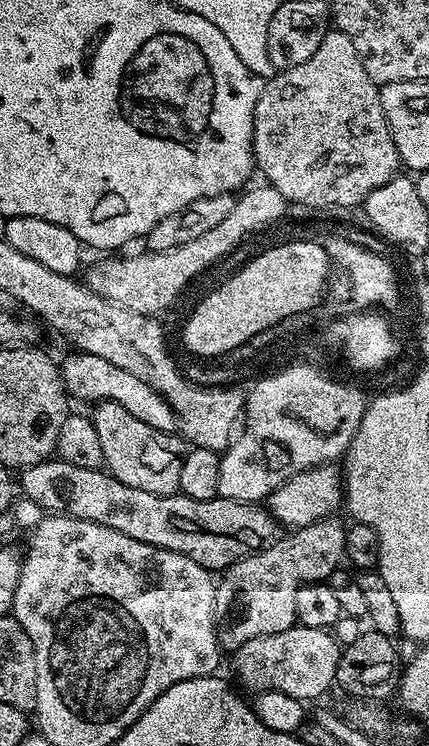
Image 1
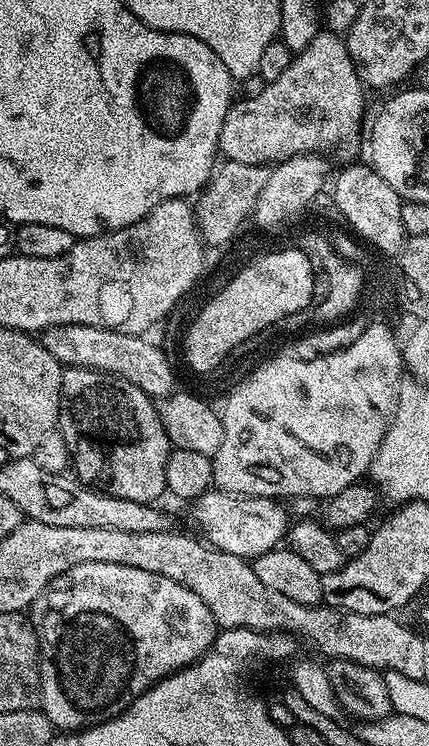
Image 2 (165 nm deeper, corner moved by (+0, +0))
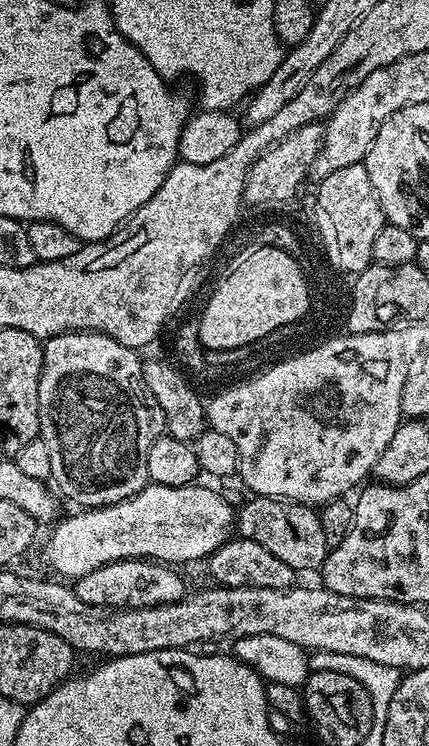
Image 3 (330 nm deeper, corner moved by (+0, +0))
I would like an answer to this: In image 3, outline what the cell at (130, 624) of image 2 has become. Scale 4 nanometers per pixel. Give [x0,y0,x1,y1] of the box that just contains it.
[74,560,184,608]

